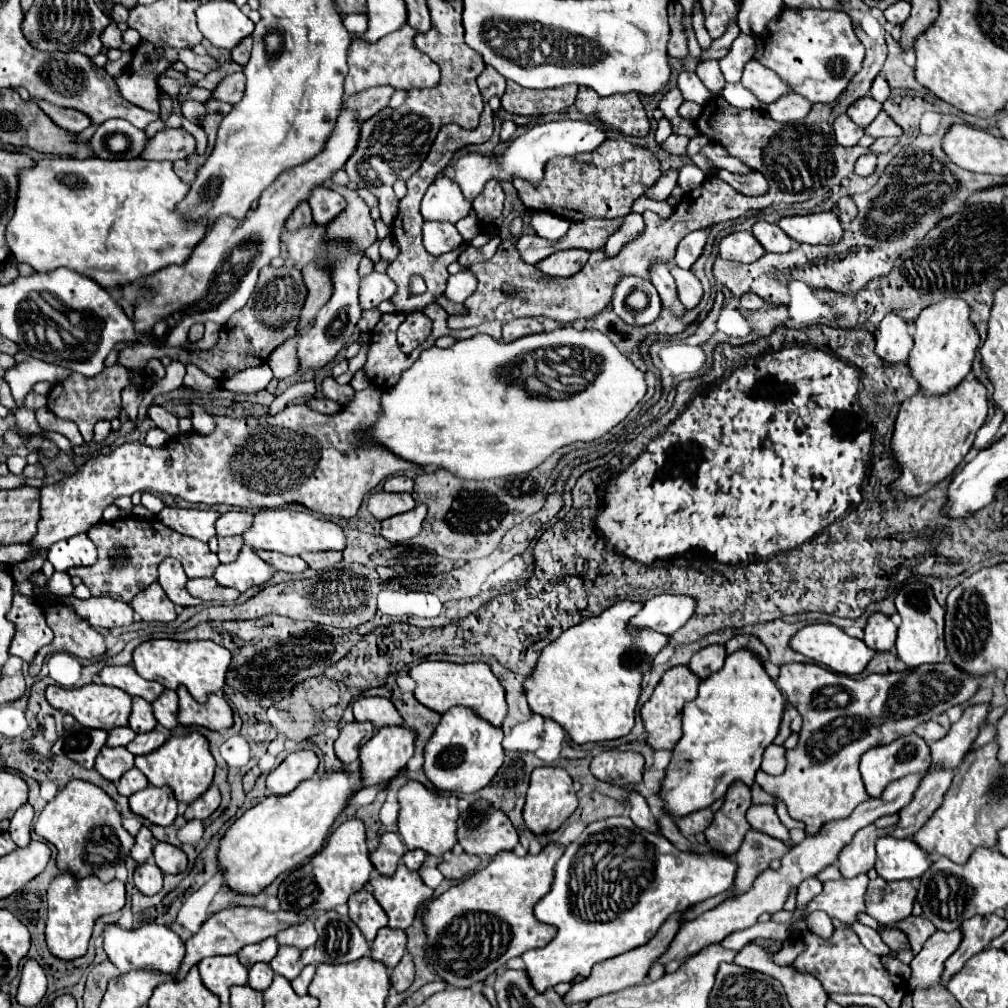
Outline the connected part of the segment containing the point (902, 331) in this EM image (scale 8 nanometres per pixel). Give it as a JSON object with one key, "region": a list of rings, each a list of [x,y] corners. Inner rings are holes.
{"region":[[[888,313],[878,325],[874,337],[876,337],[876,353],[888,365],[908,361],[908,353],[912,349],[912,335],[908,333],[908,323],[900,315]]]}

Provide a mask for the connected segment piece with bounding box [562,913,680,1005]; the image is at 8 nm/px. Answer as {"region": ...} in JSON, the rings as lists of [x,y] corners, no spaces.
{"region":[[[680,913],[672,915],[672,917],[664,923],[664,929],[660,929],[660,933],[656,933],[656,937],[652,937],[652,941],[648,941],[646,945],[640,945],[640,947],[636,947],[636,949],[630,949],[628,953],[622,953],[620,957],[612,957],[612,959],[608,959],[608,961],[596,963],[596,965],[592,967],[592,973],[590,973],[586,979],[582,979],[582,981],[578,981],[578,983],[574,983],[574,985],[570,987],[570,991],[562,997],[564,1003],[572,1005],[572,1003],[592,1001],[592,999],[596,999],[596,997],[610,995],[610,993],[618,993],[618,991],[622,991],[622,989],[628,989],[628,987],[634,987],[634,985],[644,983],[644,979],[646,979],[648,969],[652,967],[652,963],[658,959],[660,953],[664,953],[664,949],[670,945],[672,937],[676,935],[676,931],[678,931],[678,921],[680,921]]]}

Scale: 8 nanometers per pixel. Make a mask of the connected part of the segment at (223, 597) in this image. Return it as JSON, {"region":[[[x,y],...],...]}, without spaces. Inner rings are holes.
{"region":[[[212,577],[210,579],[188,579],[186,591],[192,597],[198,597],[202,601],[220,601],[220,603],[232,603],[240,595],[236,589],[218,585]]]}

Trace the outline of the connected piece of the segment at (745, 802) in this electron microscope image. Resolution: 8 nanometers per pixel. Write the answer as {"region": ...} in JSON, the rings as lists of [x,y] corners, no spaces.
{"region":[[[742,781],[730,785],[724,805],[714,813],[710,827],[704,831],[706,841],[710,845],[720,845],[724,853],[734,855],[736,849],[742,845],[746,831],[750,829],[746,821],[746,811],[750,807],[750,787]]]}

